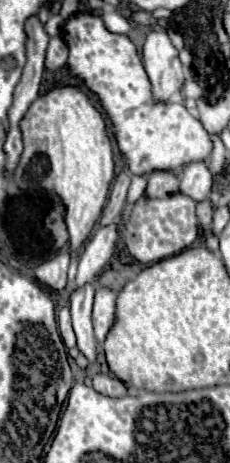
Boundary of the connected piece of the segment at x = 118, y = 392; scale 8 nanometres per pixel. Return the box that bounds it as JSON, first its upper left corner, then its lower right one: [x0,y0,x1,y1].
[92,375,126,397]

